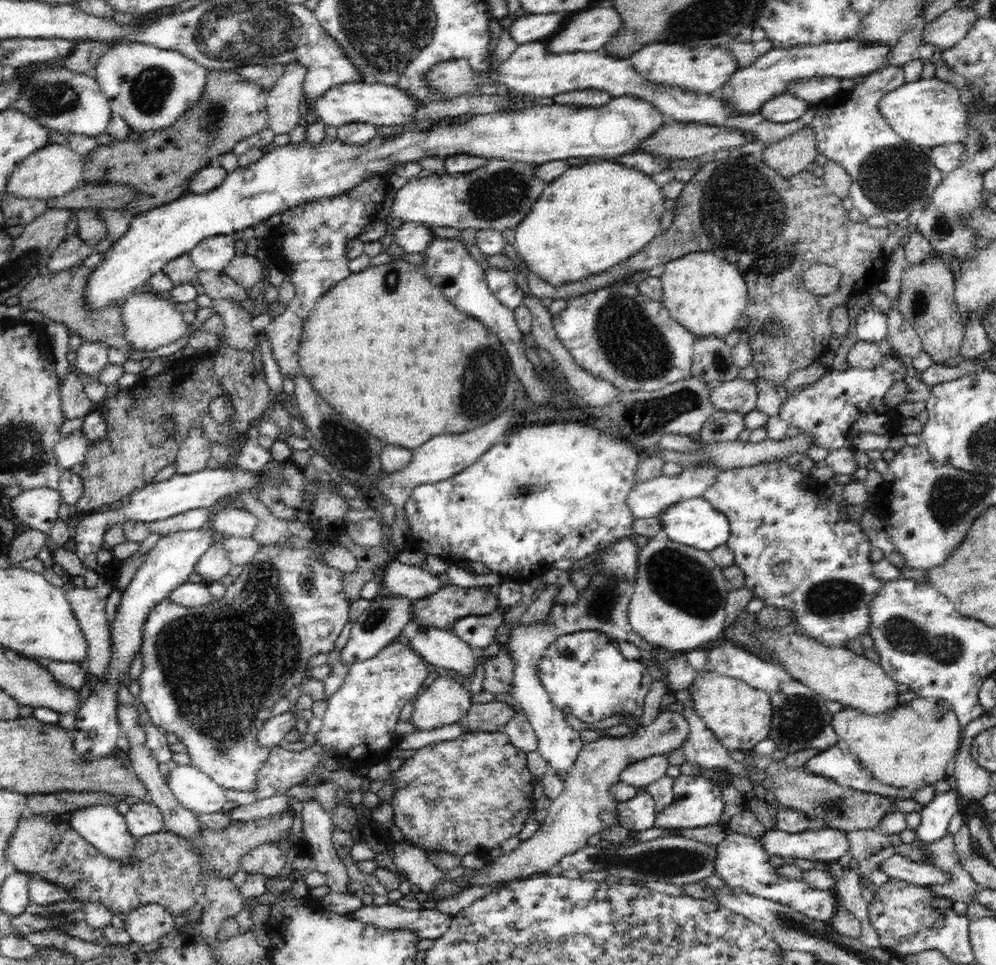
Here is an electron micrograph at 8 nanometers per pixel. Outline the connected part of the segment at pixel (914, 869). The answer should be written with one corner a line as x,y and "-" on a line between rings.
898,853
885,858
879,869
884,872
885,878
896,878
924,887
931,884
948,884
951,878
951,872
944,873
934,864
911,861

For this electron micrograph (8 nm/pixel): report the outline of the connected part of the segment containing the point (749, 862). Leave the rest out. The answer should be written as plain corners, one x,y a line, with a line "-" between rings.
727,830
726,837
717,844
715,854
715,874
728,884
729,889
743,888
746,894
766,898
785,904
812,920
831,923
837,908
837,894
834,890
814,890
802,879
790,880
778,875
775,867
770,864
769,856
762,850
759,841
751,836

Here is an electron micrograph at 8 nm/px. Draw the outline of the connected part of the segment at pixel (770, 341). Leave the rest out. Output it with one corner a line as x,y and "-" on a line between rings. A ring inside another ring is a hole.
726,154
717,158
708,159
697,172
694,178
682,185
683,192
676,200
676,214
673,214
674,222
664,234
656,236
654,240
646,244
644,250
624,260
620,264
601,272
590,275
585,279
566,283
560,287
544,282
534,275
526,267
526,278
529,282
529,290
532,296
543,298
566,298
577,297
586,292
613,285
626,276
636,272
650,270
658,264
666,264
670,261
682,258
691,252
710,251
717,257
728,259
740,268
748,280
748,301
745,316
748,316
749,345
753,350
752,366
759,374
759,378
765,378
776,385
784,385
786,379
795,371
810,366
816,361
824,350
829,348
829,340
833,335
830,322
830,312
838,305
846,305
848,298
856,288
863,288
866,292
881,283
885,259
884,243
887,241
890,231
886,228
872,228
867,222
852,222
848,218
848,211
842,206
843,200
838,196
829,194
825,188
823,178
818,178
811,171
803,171
792,177
782,177
764,164
760,156
744,154
-
744,252
754,252
754,258
740,260
-
812,264
828,264
834,266
841,274
839,287
828,295
814,295
808,293
806,286
802,284
804,272
-
767,322
778,323
782,329
780,336
773,336
763,332
763,326

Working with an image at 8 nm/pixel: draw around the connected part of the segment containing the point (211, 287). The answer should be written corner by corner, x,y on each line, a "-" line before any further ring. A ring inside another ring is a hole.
198,270
195,278
205,288
205,293
212,300
230,298
239,302
249,298
248,289
239,285
234,279
226,276
223,272
214,273
208,270

